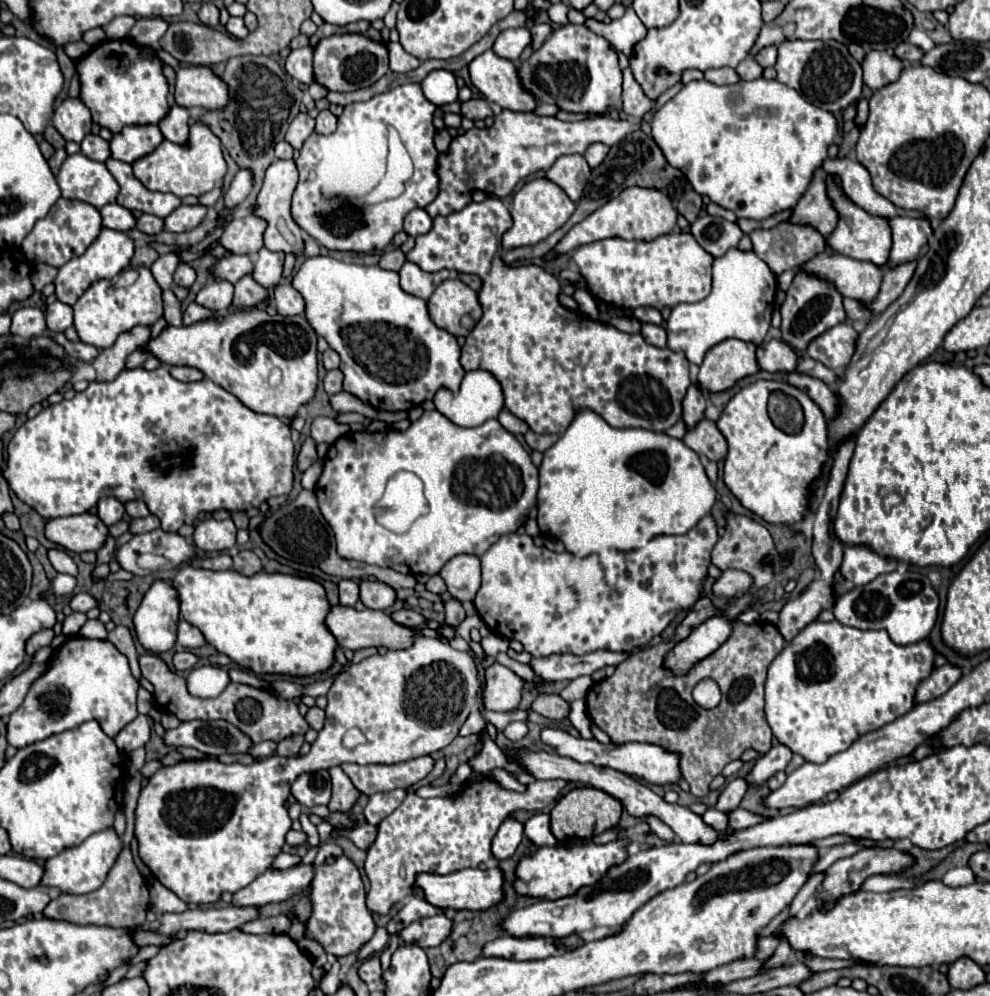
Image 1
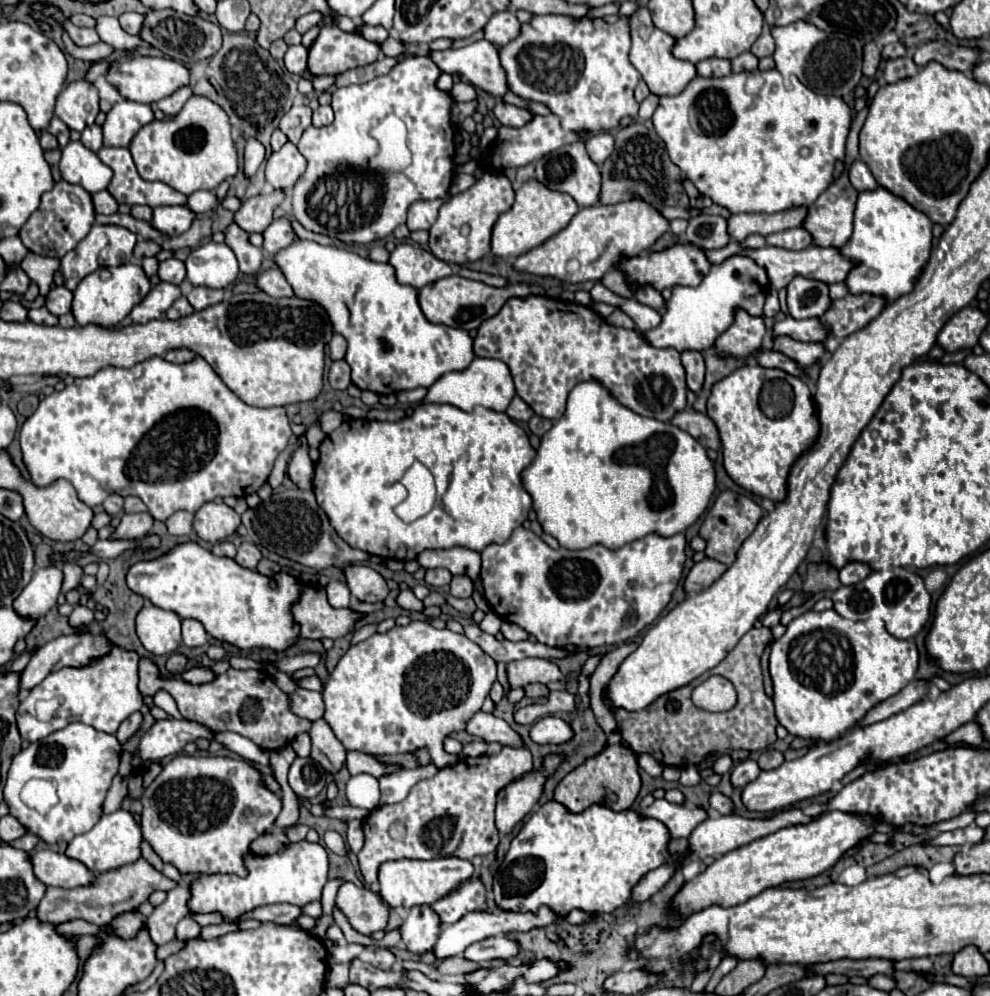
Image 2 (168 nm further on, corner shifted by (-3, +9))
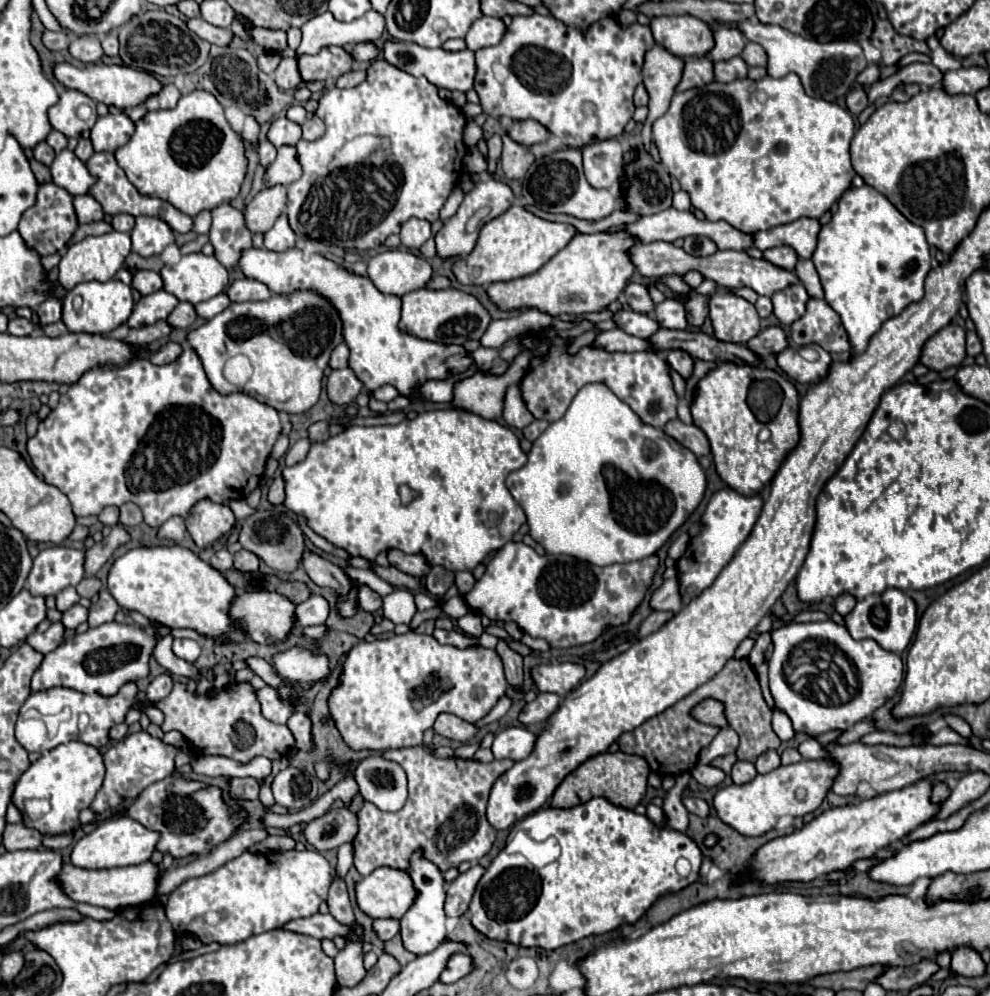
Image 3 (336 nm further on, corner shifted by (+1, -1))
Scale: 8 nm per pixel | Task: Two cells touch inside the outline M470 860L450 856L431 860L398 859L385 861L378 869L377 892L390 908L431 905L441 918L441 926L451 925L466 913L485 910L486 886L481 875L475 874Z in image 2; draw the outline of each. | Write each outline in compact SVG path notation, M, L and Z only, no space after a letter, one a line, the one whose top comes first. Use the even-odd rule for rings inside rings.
M450 856L431 860L398 859L385 861L378 869L377 892L383 902L386 901L390 908L415 905L432 905L434 901L442 899L454 891L460 883L470 879L475 874L470 860Z
M473 874L470 879L460 883L454 891L434 901L431 906L441 918L441 926L446 926L465 917L466 913L485 910L488 896L481 875Z

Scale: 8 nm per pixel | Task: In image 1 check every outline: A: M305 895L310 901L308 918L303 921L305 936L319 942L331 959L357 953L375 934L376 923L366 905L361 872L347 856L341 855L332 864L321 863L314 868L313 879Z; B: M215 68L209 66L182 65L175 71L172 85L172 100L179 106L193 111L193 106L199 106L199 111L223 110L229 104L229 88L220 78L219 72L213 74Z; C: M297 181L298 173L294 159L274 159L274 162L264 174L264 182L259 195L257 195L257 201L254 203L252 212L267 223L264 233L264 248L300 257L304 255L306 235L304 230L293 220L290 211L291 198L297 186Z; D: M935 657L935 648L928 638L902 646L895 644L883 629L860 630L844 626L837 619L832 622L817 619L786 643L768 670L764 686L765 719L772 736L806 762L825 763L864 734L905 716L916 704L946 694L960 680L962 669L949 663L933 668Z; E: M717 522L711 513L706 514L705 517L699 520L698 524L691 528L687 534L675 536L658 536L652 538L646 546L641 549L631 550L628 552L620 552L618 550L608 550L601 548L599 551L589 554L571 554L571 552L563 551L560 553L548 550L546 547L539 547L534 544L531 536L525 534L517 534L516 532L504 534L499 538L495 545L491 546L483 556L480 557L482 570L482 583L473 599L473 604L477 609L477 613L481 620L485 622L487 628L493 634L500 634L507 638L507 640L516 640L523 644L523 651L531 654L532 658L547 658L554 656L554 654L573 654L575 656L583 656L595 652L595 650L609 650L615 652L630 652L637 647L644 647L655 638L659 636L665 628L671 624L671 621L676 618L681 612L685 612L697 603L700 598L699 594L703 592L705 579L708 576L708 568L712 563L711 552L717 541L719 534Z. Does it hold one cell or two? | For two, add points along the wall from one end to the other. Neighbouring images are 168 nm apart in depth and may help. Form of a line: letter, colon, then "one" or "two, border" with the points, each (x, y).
A: one
B: one
C: one
D: two, border (934, 668), (915, 690), (914, 701), (916, 703)
E: one

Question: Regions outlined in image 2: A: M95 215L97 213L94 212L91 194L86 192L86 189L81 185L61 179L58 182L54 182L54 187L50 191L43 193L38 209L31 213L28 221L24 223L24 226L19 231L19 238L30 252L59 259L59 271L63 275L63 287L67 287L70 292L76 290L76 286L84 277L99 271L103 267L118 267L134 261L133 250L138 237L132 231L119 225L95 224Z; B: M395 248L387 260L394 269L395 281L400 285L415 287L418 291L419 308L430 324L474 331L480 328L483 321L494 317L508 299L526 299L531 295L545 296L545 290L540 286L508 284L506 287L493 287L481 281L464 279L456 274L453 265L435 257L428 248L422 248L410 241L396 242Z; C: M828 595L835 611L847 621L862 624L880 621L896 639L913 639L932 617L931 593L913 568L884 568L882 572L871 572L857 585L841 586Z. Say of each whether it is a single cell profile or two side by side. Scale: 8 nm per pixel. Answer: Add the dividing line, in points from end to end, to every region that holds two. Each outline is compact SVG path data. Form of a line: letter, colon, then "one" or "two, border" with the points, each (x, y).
A: two, border (95, 224), (78, 242), (59, 259)
B: two, border (455, 272), (435, 280), (416, 289)
C: one

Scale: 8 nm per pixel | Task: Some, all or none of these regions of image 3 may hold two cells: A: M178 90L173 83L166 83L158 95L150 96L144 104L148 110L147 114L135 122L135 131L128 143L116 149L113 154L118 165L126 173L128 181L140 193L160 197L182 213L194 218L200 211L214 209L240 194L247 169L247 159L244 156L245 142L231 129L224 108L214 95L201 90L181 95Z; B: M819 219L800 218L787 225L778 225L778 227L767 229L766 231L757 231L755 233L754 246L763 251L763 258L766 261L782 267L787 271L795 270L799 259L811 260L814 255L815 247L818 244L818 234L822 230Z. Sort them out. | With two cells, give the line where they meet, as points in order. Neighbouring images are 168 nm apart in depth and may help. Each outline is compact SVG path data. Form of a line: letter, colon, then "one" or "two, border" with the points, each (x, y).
A: two, border (182, 95), (171, 109), (160, 108), (148, 111)
B: two, border (763, 251), (772, 246), (786, 244), (795, 251), (799, 258)

